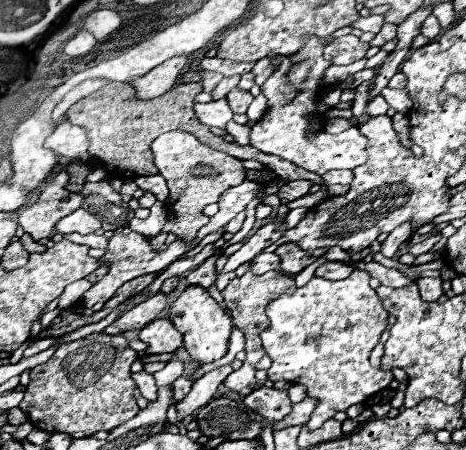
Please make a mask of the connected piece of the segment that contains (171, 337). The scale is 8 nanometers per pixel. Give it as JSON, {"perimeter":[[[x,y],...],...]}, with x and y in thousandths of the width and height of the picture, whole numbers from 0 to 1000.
{"perimeter":[[[339,707],[300,733],[300,756],[318,764],[318,787],[378,782],[391,769],[391,747],[365,707]]]}

